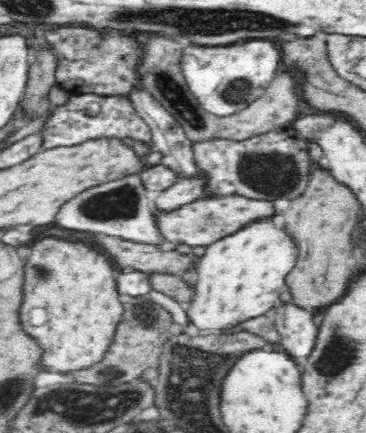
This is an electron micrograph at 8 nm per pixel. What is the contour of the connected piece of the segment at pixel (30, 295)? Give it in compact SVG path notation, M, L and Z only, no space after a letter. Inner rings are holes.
M44 238L36 242L24 272L24 302L22 302L22 328L42 348L42 364L52 372L79 371L98 362L106 355L122 318L122 304L116 294L116 270L108 258L84 242L66 242L58 238Z

